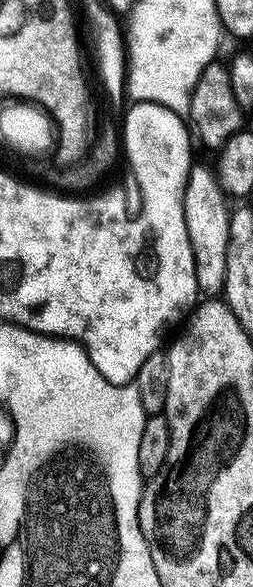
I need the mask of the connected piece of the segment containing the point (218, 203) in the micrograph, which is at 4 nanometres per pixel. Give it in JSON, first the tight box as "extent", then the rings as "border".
{"extent":[184,163,230,295],"border":[[[200,163],[193,164],[188,175],[188,186],[184,189],[184,214],[186,231],[190,235],[190,247],[194,251],[192,274],[196,277],[196,288],[204,295],[223,294],[226,283],[226,243],[228,242],[228,219],[230,205],[216,180],[216,174]]]}

